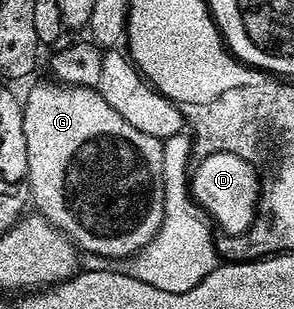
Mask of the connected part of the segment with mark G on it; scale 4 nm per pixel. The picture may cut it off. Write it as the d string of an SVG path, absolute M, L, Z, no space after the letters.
M49 82L50 84L38 84L30 93L26 100L21 101L22 122L24 124L24 142L28 150L28 174L26 181L30 183L29 199L32 201L33 211L52 225L59 228L67 238L74 243L75 248L90 256L103 256L108 262L122 260L133 257L139 252L160 230L162 219L164 218L164 150L162 141L152 138L152 134L143 134L141 130L136 130L136 126L131 126L104 102L97 88L85 88L84 86L72 86L71 84L60 84Z

